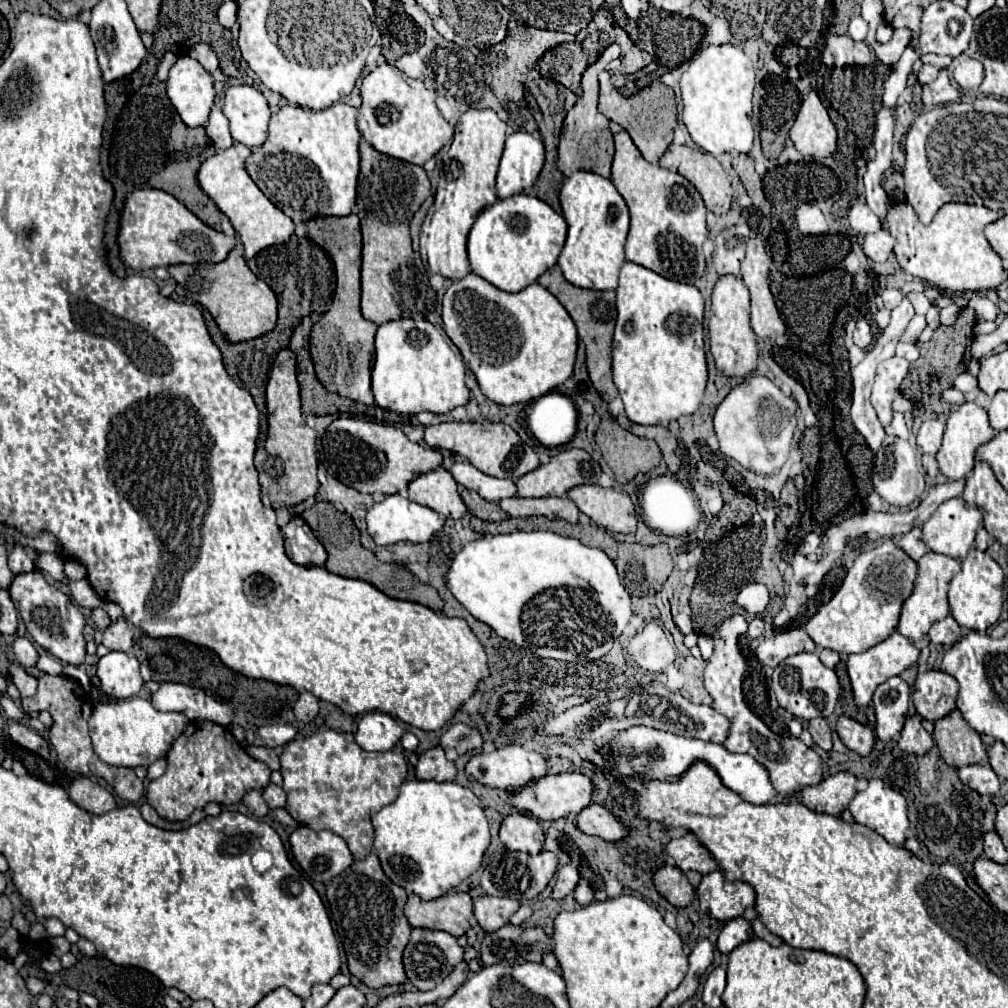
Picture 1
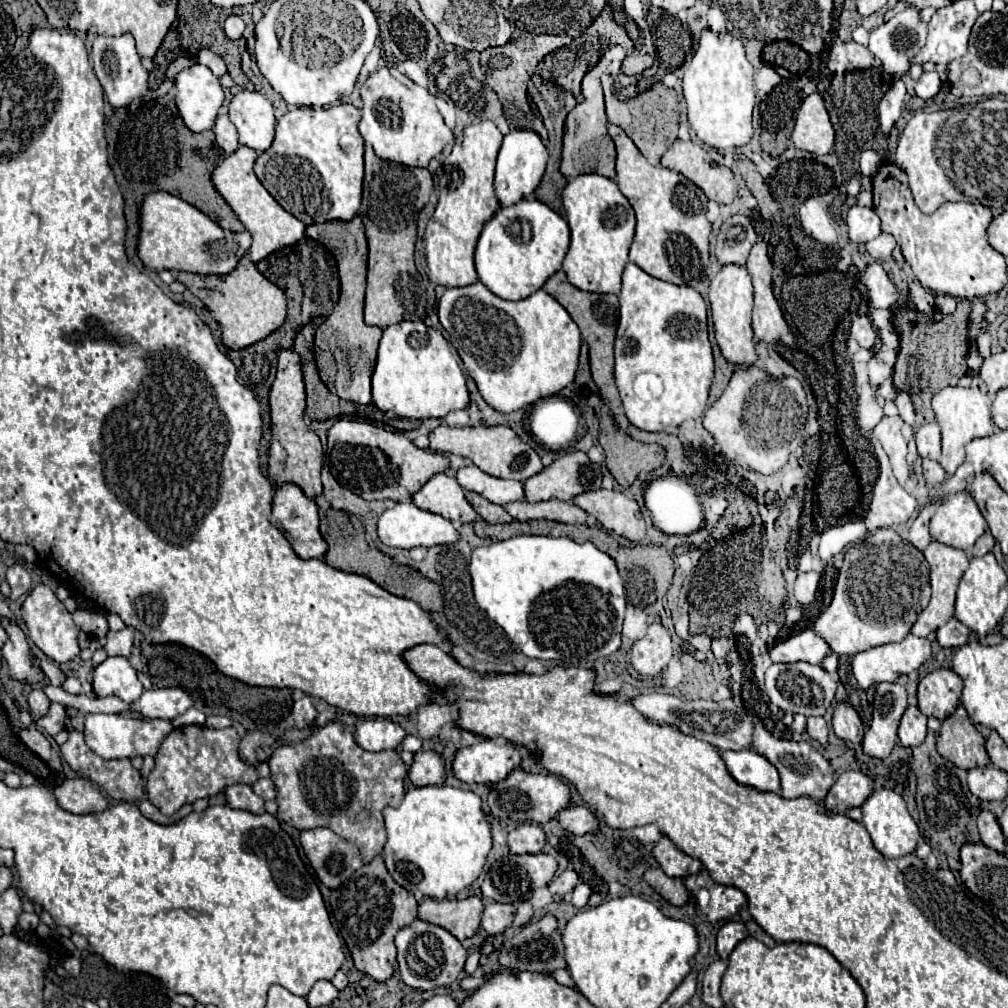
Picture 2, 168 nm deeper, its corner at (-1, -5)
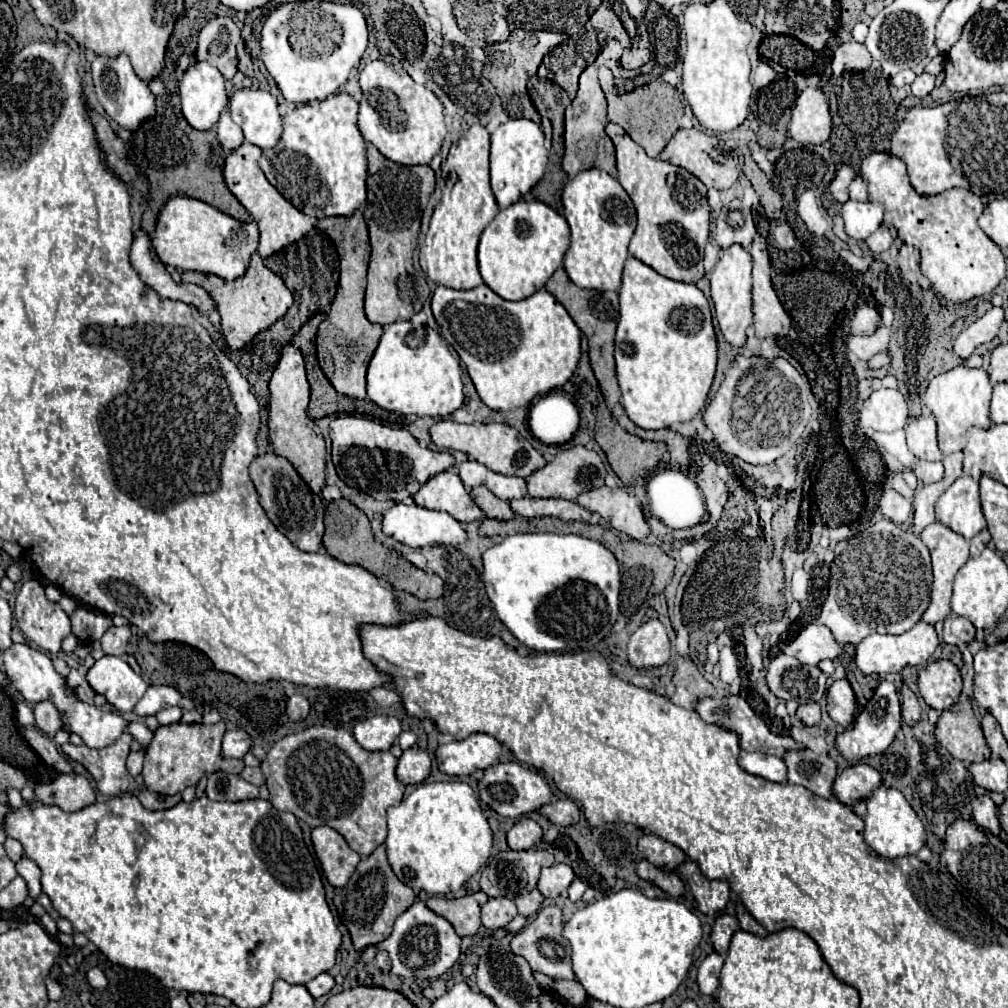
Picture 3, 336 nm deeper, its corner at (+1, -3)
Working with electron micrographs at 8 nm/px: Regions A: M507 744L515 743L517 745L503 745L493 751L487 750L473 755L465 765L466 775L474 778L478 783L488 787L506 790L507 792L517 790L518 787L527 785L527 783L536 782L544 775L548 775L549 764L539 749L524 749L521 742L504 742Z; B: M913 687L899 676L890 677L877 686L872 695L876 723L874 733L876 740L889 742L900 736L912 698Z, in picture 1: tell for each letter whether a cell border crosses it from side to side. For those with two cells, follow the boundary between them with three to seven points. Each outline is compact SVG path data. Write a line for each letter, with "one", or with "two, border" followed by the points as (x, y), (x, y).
A: one
B: one

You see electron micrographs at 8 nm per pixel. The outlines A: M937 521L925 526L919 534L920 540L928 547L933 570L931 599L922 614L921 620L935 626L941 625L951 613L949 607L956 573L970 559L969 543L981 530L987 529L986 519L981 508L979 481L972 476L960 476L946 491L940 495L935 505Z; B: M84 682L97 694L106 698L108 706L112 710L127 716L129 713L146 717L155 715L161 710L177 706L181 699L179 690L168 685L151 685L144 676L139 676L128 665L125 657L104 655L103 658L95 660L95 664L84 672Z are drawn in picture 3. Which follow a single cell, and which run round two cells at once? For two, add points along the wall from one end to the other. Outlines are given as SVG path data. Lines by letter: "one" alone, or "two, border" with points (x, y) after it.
A: two, border (937, 521), (942, 521), (967, 541)
B: two, border (150, 684), (135, 704), (133, 711)

